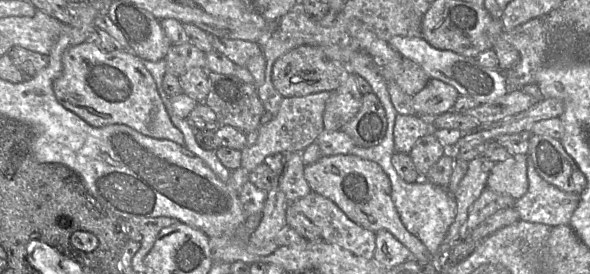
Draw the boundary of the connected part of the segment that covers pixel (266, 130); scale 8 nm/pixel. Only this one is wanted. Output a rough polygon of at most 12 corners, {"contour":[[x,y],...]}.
{"contour":[[331,92],[283,97],[241,150],[251,172],[275,153],[302,153],[324,130]]}

